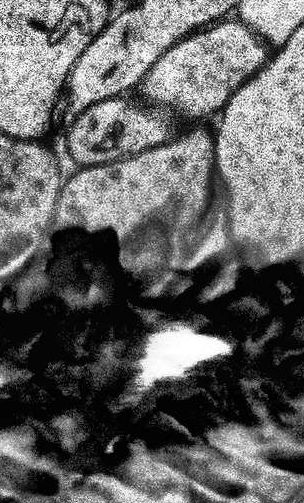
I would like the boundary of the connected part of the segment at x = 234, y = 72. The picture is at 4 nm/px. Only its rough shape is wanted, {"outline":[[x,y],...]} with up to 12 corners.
{"outline":[[240,20],[188,34],[139,94],[185,118],[217,116],[270,57]]}

